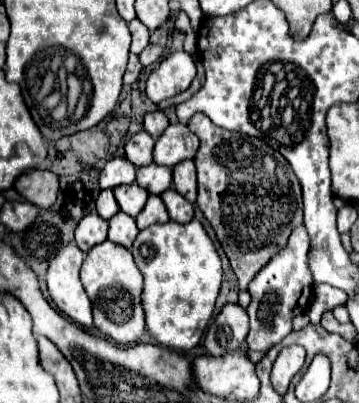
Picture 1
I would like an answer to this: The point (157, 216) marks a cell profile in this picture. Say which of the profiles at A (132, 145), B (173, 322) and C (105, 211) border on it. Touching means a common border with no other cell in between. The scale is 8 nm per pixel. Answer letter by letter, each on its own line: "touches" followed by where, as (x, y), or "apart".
A: apart
B: touches (153, 224)
C: apart

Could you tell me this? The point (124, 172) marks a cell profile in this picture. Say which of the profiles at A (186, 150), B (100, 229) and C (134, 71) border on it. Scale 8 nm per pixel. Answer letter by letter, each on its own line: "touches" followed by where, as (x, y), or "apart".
A: apart
B: apart
C: apart

